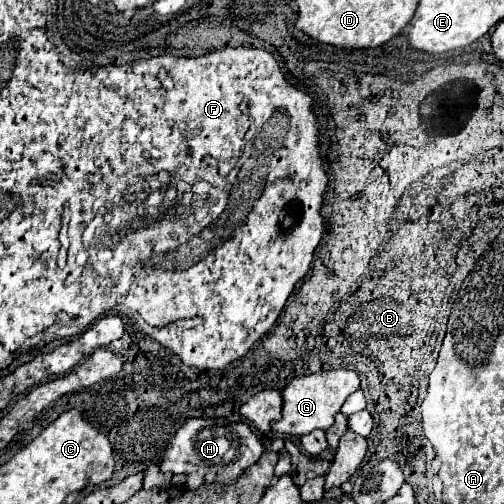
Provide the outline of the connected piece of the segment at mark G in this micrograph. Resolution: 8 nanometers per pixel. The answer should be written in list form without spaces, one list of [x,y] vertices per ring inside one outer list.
[[[349,369],[321,371],[305,377],[297,377],[297,383],[289,383],[283,389],[283,415],[271,427],[279,435],[301,437],[315,429],[329,429],[335,421],[335,413],[341,411],[345,399],[359,389],[359,375]]]

